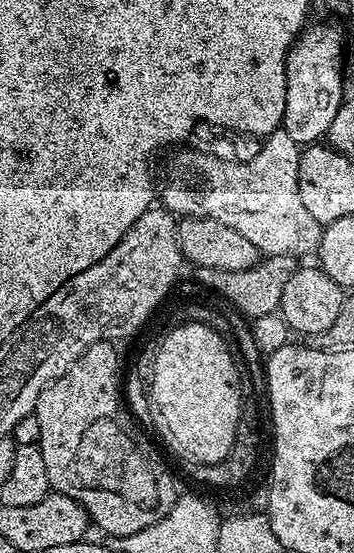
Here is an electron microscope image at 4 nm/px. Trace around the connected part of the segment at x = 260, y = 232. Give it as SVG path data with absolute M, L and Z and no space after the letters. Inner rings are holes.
M277 129L266 135L263 147L248 162L222 162L215 154L203 150L179 150L167 158L163 166L163 179L157 182L157 198L162 209L172 216L185 218L212 218L221 220L233 232L241 232L259 249L260 255L299 254L314 255L319 249L323 226L309 216L305 204L301 204L301 192L297 188L297 164L301 153L300 143L289 137L289 132Z

